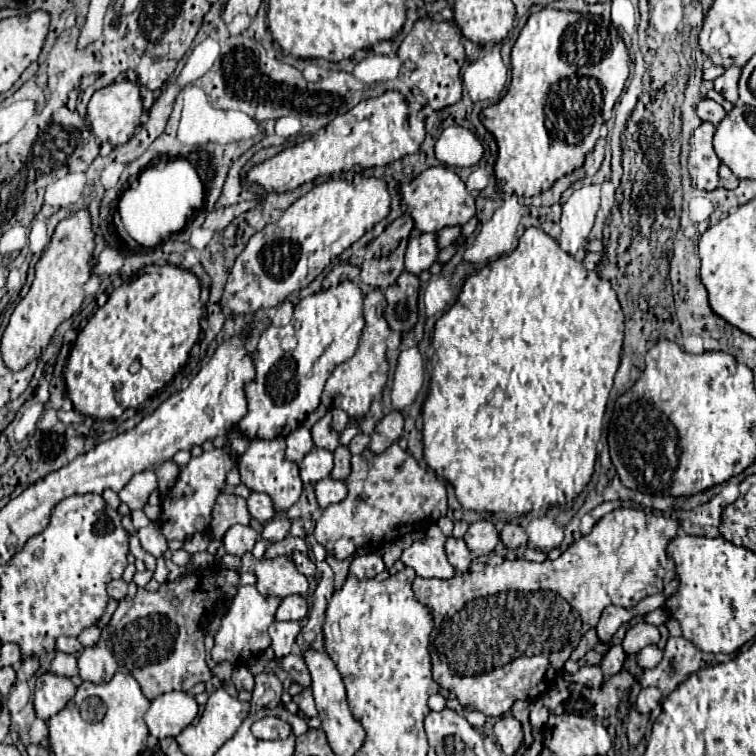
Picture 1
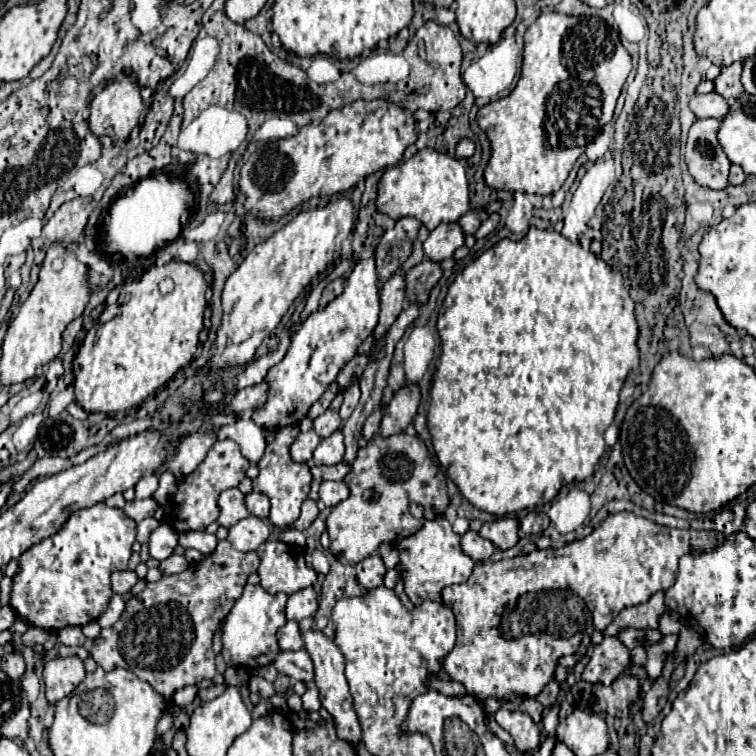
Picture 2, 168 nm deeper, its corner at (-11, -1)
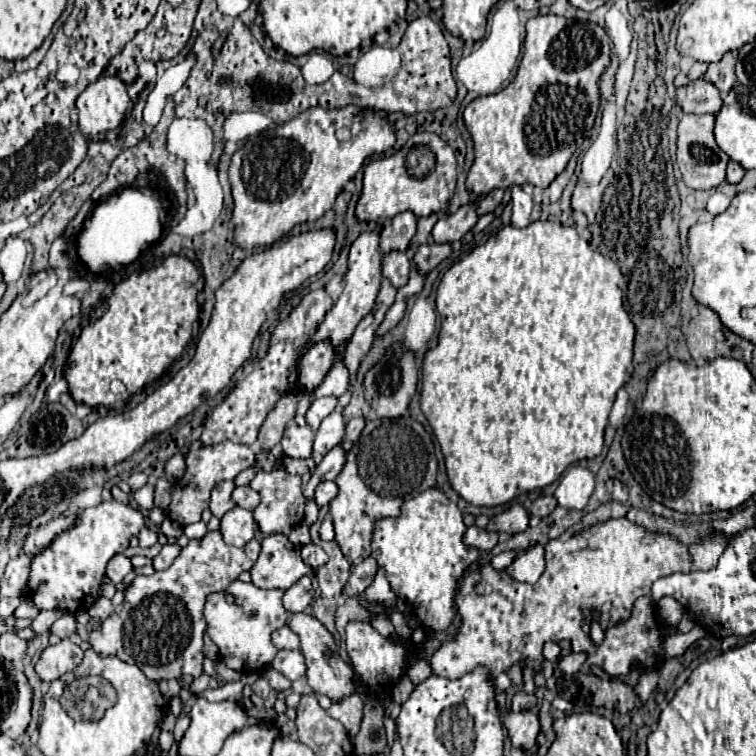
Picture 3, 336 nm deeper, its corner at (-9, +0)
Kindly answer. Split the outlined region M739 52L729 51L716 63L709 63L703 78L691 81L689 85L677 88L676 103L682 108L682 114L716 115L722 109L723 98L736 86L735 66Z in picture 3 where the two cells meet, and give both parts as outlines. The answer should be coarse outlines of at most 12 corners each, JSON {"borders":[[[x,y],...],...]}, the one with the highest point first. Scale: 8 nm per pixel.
{"borders":[[[738,51],[709,63],[706,82],[722,98],[738,83],[735,75]],[[704,78],[677,88],[682,114],[716,115],[723,98]]]}

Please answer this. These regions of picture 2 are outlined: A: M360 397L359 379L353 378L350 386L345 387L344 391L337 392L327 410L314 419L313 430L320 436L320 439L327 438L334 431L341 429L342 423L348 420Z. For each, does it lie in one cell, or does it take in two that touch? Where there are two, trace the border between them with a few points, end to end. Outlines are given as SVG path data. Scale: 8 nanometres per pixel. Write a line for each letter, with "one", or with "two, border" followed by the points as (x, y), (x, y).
A: two, border (343, 391), (338, 409), (338, 415), (342, 422)

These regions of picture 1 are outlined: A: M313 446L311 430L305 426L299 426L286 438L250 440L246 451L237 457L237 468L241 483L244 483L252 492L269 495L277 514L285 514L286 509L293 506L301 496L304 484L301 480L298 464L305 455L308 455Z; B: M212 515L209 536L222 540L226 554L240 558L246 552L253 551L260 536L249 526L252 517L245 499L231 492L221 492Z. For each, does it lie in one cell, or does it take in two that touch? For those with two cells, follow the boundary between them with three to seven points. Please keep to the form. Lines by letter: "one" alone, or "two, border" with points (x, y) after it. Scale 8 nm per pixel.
A: two, border (286, 438), (285, 457), (298, 463)
B: two, border (248, 526), (233, 524), (224, 533), (222, 539)

